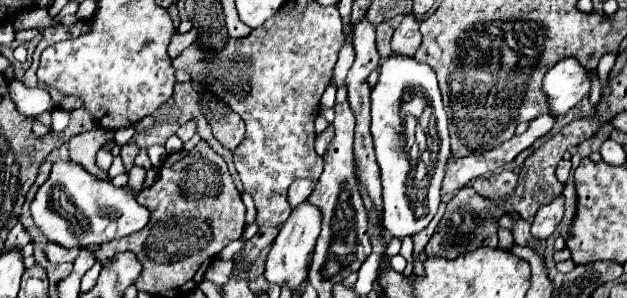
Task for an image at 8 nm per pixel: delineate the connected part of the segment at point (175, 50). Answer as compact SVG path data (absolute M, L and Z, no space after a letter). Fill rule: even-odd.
M194 28L190 32L186 32L186 34L176 32L172 42L170 42L170 46L168 46L168 56L176 58L184 48L188 48L192 42L196 42L196 36L198 36L198 32Z

